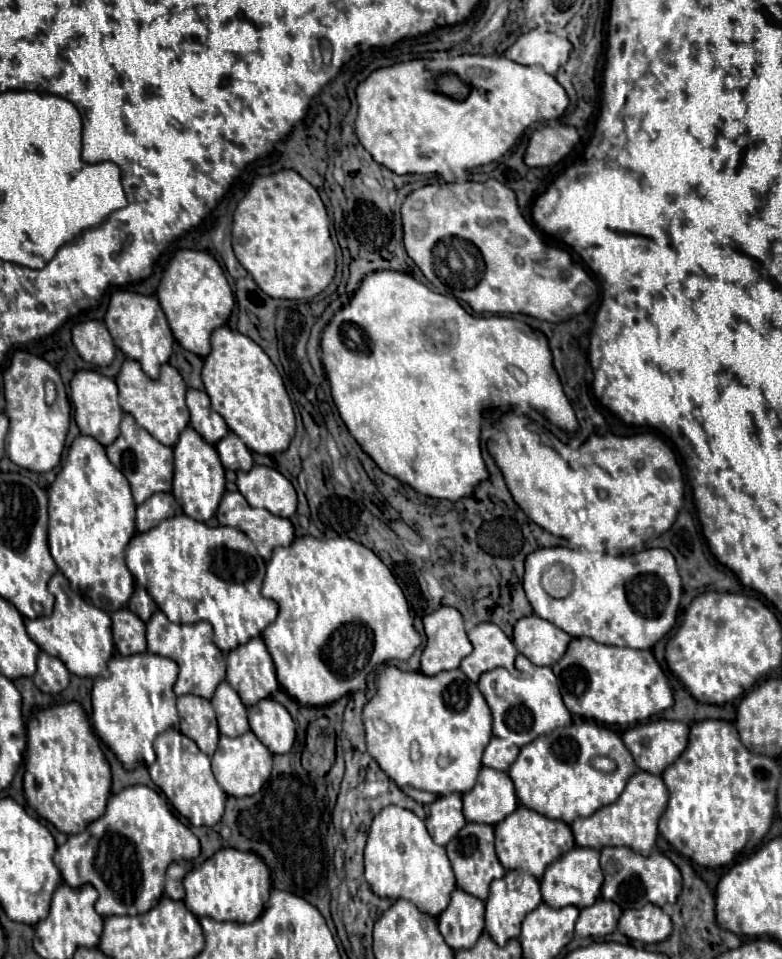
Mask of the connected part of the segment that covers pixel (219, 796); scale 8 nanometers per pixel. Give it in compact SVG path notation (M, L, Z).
M171 727L157 735L155 753L157 759L149 767L149 773L153 783L167 795L171 805L197 827L215 825L223 817L227 793L215 781L215 775L211 771L211 759L205 753L201 753L189 737L179 733L177 727Z

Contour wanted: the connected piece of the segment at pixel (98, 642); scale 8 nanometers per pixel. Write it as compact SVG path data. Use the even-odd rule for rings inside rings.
M55 573L49 581L49 593L55 597L55 609L49 617L25 619L25 627L29 637L39 645L41 651L49 655L57 655L69 667L69 673L79 677L109 677L107 661L113 655L113 635L111 635L111 617L85 603L79 595L75 595L69 587L69 581L63 573Z

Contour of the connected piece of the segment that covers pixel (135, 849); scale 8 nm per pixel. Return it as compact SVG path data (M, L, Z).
M131 785L109 797L103 817L93 821L83 833L69 835L53 861L63 881L71 887L93 883L99 891L95 909L107 917L149 911L163 895L167 867L173 861L195 859L197 855L199 839L173 815L165 797L145 785Z

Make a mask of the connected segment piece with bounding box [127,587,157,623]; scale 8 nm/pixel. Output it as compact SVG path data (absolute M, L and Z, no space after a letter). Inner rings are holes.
M137 587L129 599L129 611L133 611L135 615L139 615L145 623L149 621L149 617L153 615L153 611L157 609L155 601L151 599L151 595L143 589L143 587Z

